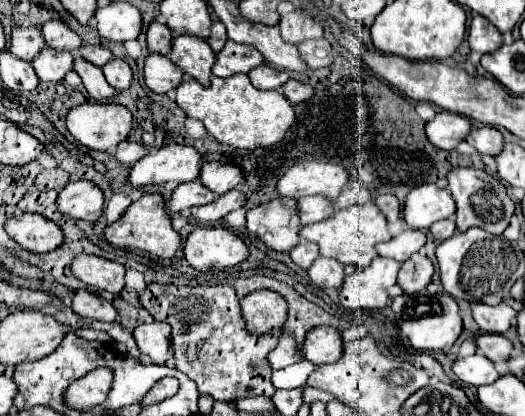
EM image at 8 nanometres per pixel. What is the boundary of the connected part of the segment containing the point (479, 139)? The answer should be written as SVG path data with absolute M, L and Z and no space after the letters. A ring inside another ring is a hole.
M473 126L465 142L469 142L479 154L489 154L489 156L499 154L503 148L503 136L493 126Z

